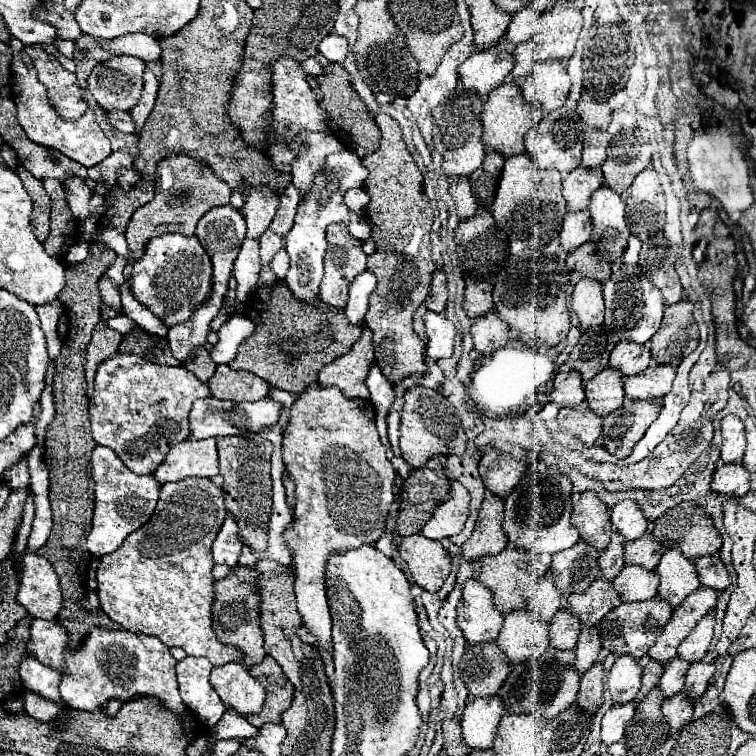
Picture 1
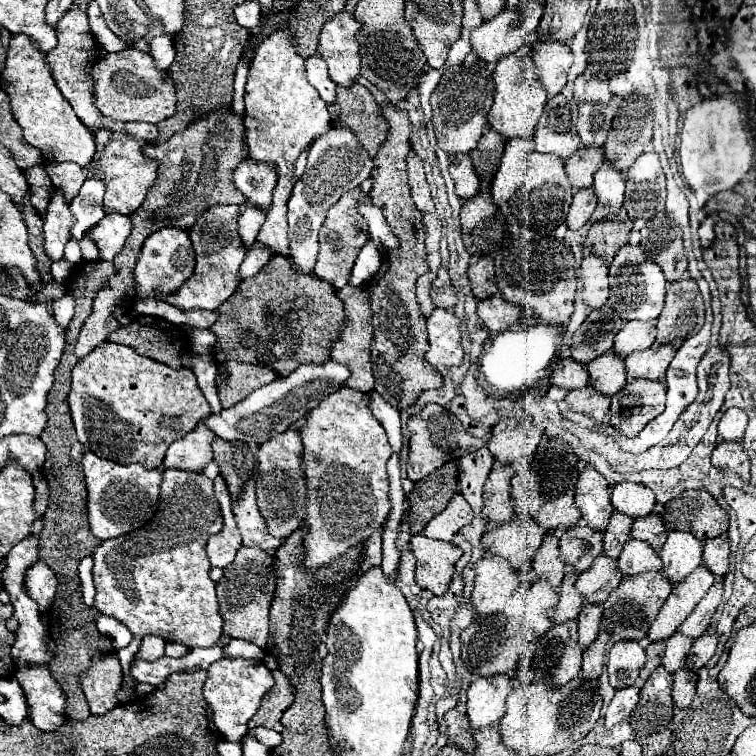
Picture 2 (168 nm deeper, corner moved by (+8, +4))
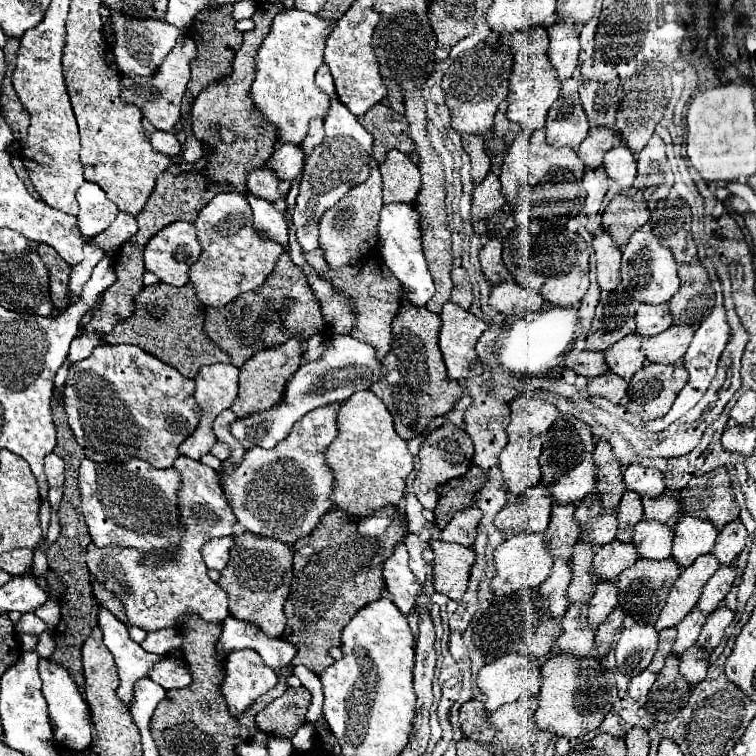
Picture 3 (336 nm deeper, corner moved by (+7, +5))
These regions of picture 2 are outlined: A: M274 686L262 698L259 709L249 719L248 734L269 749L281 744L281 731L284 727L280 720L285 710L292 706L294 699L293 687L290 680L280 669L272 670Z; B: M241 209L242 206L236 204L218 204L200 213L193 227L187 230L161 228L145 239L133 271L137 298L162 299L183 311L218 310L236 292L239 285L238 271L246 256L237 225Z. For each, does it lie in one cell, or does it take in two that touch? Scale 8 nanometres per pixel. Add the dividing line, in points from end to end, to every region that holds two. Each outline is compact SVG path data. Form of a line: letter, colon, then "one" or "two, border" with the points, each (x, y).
A: two, border (249, 729), (260, 725), (276, 730), (279, 733)
B: two, border (186, 230), (195, 254), (193, 271), (172, 294), (165, 296), (159, 291), (156, 297)

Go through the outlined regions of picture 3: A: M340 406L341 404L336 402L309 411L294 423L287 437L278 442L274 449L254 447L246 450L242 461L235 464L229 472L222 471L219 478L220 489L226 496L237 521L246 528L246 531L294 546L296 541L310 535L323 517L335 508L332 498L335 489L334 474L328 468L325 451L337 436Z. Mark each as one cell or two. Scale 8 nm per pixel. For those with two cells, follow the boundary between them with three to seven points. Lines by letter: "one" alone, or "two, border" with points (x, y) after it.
A: one

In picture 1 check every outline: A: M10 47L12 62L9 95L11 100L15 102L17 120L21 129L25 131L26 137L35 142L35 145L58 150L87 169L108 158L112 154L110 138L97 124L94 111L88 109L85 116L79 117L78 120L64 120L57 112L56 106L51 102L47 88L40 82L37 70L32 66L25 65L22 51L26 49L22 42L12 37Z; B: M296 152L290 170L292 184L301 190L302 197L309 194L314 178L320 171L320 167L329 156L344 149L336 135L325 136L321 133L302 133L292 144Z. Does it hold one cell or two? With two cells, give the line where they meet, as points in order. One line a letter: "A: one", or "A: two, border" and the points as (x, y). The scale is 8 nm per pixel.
A: one
B: one

